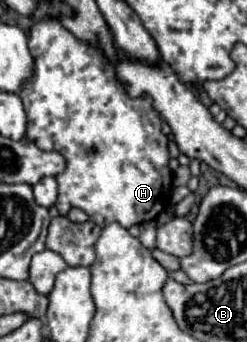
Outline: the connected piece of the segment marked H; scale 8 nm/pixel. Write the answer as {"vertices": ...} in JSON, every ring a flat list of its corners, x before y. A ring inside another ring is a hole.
{"vertices":[[56,19,36,21,32,25,28,45,34,57,34,75,20,91,20,99,28,115,26,137,36,147,44,151,58,151,66,159,64,173,56,175,56,209,60,215,68,215,70,209,78,207,100,227,116,221,126,229,156,219,170,203,172,171,168,167,168,137,162,133,162,119,154,109,152,99,148,95,130,97,112,65,108,65,94,47,66,31]]}

